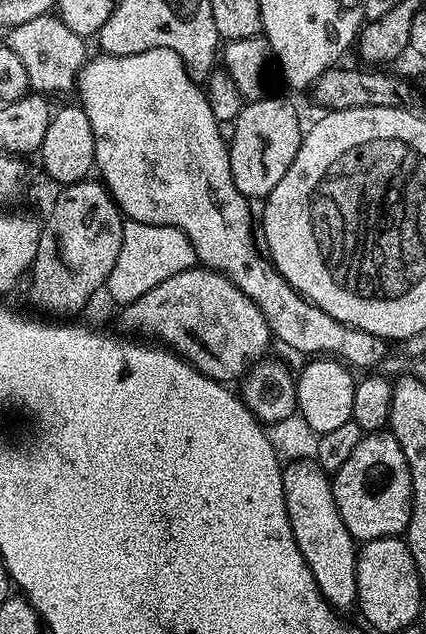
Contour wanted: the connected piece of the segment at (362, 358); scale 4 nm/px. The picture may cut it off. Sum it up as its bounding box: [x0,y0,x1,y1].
[77,48,388,371]

